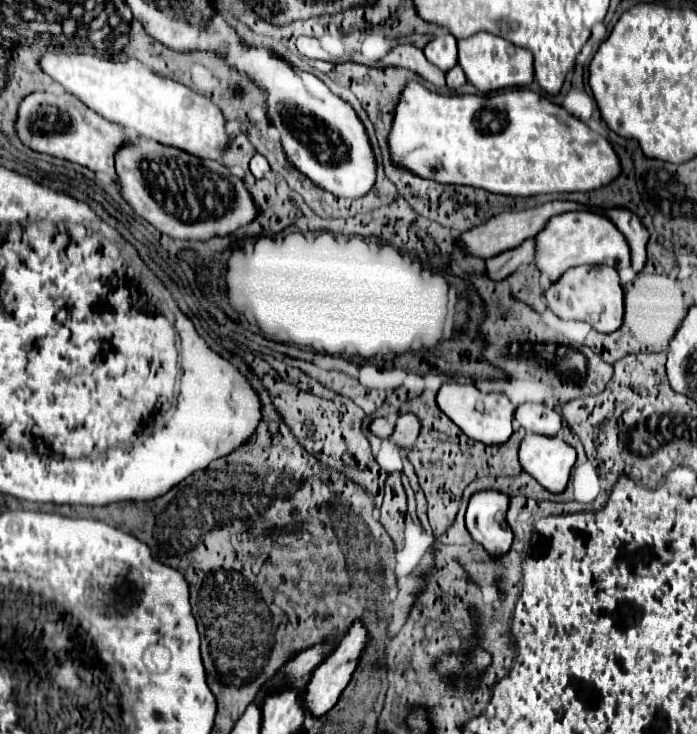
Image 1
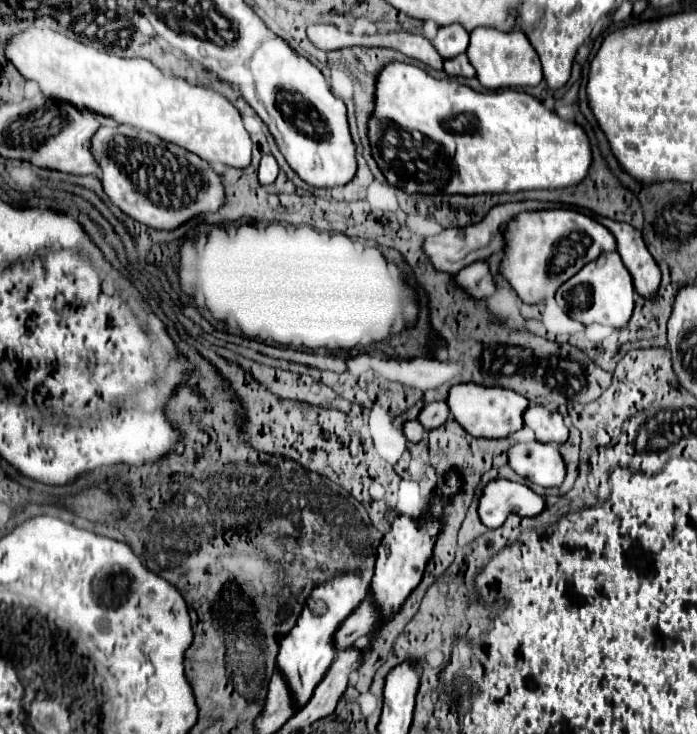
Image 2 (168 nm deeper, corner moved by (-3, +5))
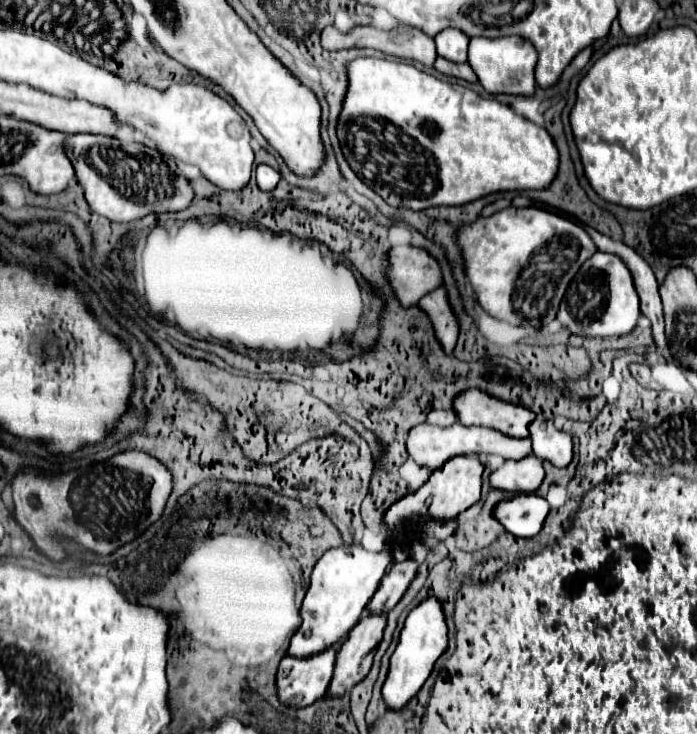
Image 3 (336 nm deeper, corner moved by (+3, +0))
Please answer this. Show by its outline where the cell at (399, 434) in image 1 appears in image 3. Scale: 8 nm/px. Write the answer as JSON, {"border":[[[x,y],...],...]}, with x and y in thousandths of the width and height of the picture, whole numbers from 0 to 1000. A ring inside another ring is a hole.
{"border":[[[621,559],[621,561],[613,567],[613,575],[615,575],[615,578],[624,578],[624,580],[641,583],[641,580],[647,580],[647,578],[656,575],[656,572],[647,572],[647,564],[656,569],[656,564],[653,564],[650,559]]]}

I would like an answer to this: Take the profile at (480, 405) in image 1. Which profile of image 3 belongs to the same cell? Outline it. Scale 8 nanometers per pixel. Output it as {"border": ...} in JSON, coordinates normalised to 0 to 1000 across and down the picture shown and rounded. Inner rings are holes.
{"border":[[[667,531],[667,537],[659,537],[653,542],[653,561],[667,580],[722,578],[699,583],[719,586],[719,591],[730,591],[733,597],[756,597],[759,578],[768,572],[768,564],[759,556],[702,542],[699,537],[690,537],[690,531]]]}

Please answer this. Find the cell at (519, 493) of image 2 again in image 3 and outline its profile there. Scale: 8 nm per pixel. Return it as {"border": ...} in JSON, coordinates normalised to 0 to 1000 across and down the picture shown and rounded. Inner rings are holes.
{"border":[[[745,673],[710,689],[710,706],[736,728],[762,733],[776,725],[791,689],[770,673]]]}

